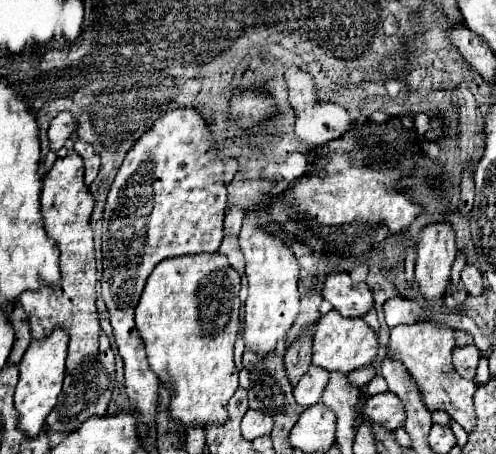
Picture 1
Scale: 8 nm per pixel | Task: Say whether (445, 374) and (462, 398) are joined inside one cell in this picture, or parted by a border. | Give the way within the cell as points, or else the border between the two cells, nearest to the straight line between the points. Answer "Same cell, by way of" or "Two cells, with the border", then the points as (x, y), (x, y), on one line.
Same cell, by way of (451, 390)

